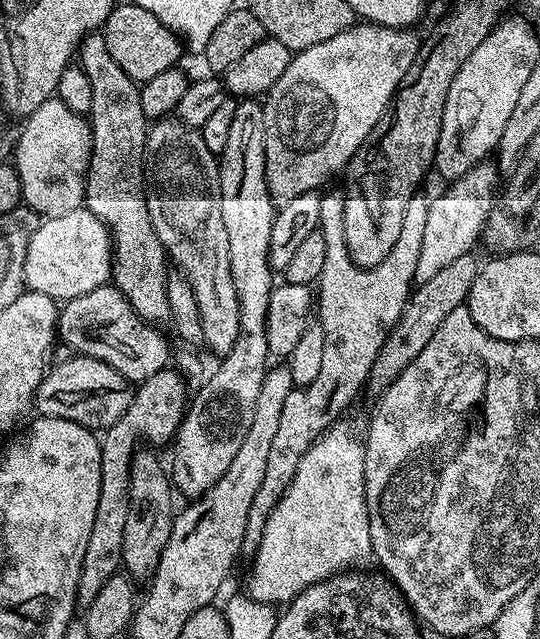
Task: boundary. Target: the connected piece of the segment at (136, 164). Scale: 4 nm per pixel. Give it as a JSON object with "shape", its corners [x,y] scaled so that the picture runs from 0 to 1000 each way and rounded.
{"shape":[[[193,50],[159,52],[146,69],[146,100],[161,117],[161,130],[169,130],[169,174],[161,180],[169,202],[169,249],[157,275],[156,326],[176,336],[200,355],[213,385],[209,405],[207,444],[243,474],[246,485],[272,504],[302,505],[313,502],[309,480],[309,437],[315,430],[315,413],[302,380],[294,380],[294,368],[287,368],[287,355],[280,355],[280,336],[272,336],[272,311],[269,310],[269,210],[272,188],[259,161],[256,128],[244,127],[206,92],[206,80],[198,80]]]}

